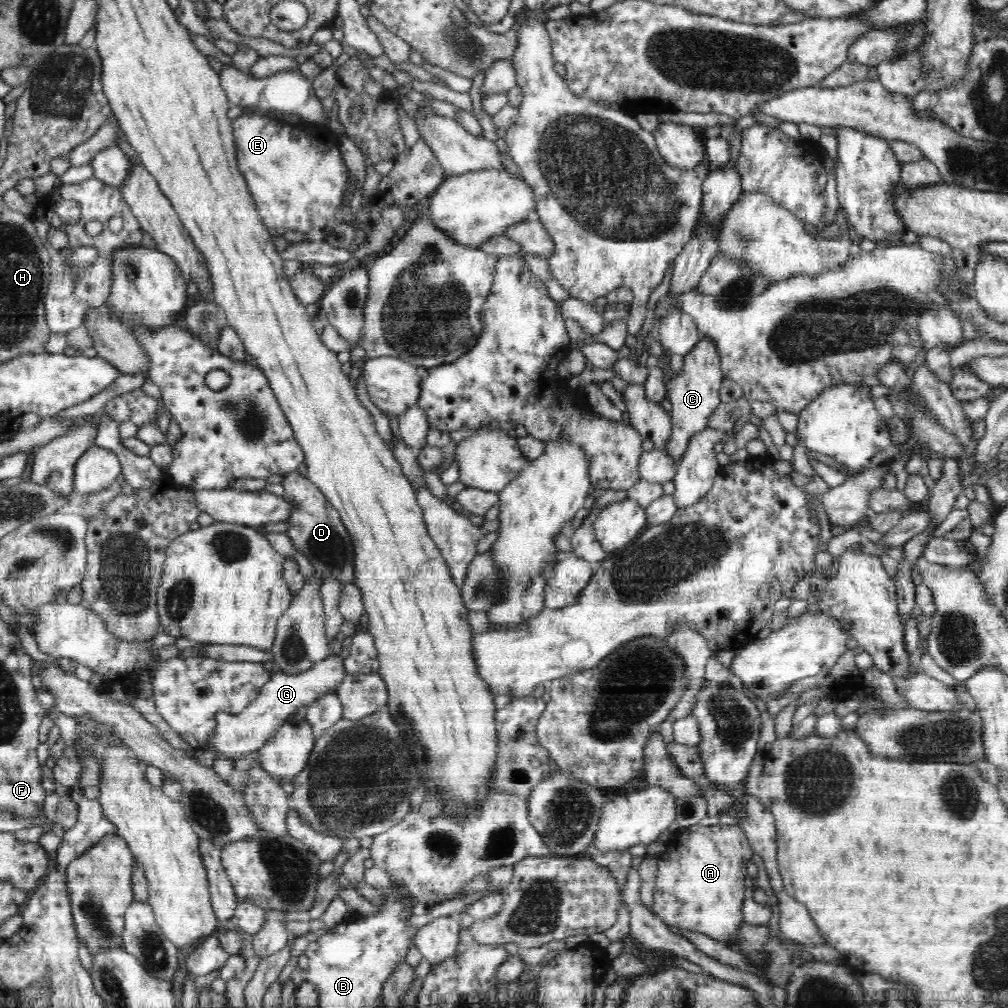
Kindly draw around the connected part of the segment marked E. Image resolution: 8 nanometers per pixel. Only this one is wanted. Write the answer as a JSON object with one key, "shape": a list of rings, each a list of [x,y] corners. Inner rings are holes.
{"shape":[[[244,112],[242,116],[232,120],[232,128],[238,169],[247,182],[249,193],[270,234],[282,237],[288,230],[298,230],[311,236],[334,222],[334,214],[341,207],[346,181],[351,175],[342,158],[338,137],[334,133],[323,124],[277,121],[255,112]]]}

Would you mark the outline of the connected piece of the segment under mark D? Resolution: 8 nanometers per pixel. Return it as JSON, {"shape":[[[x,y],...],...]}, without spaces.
{"shape":[[[297,470],[284,477],[284,497],[292,501],[294,512],[288,517],[286,535],[302,553],[320,578],[334,578],[343,585],[354,584],[354,545],[342,518],[325,499],[319,488]]]}

